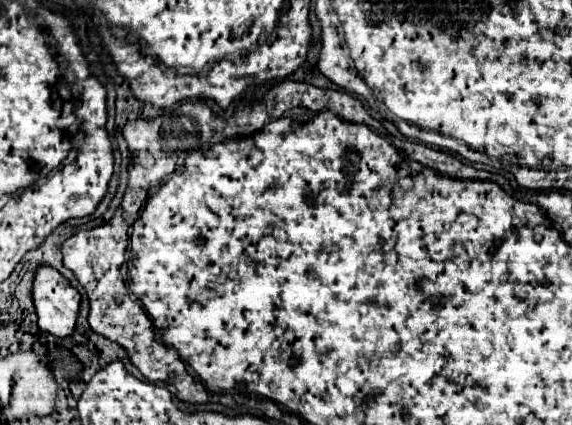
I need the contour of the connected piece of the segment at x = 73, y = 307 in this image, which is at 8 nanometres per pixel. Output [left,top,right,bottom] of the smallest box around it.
[33,265,81,337]

